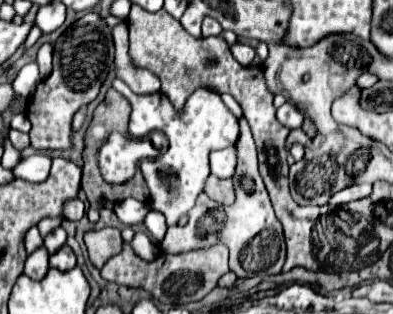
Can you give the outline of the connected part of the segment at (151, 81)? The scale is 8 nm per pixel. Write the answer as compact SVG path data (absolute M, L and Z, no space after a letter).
M122 23L112 29L116 43L116 77L122 79L134 93L156 93L160 91L160 81L150 71L134 65L128 57L128 25Z

